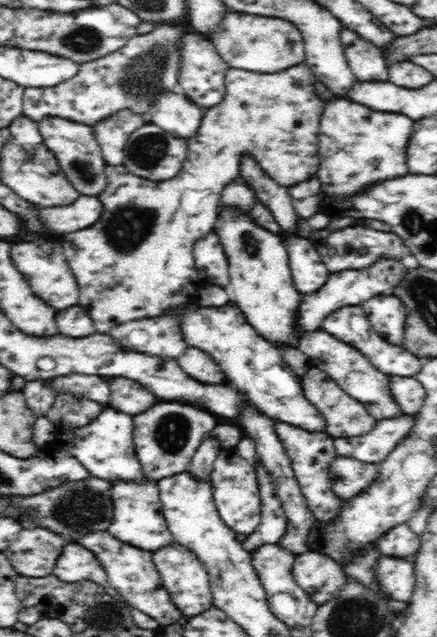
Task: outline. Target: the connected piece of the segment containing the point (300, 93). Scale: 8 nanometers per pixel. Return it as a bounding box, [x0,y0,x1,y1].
[59,61,328,333]

